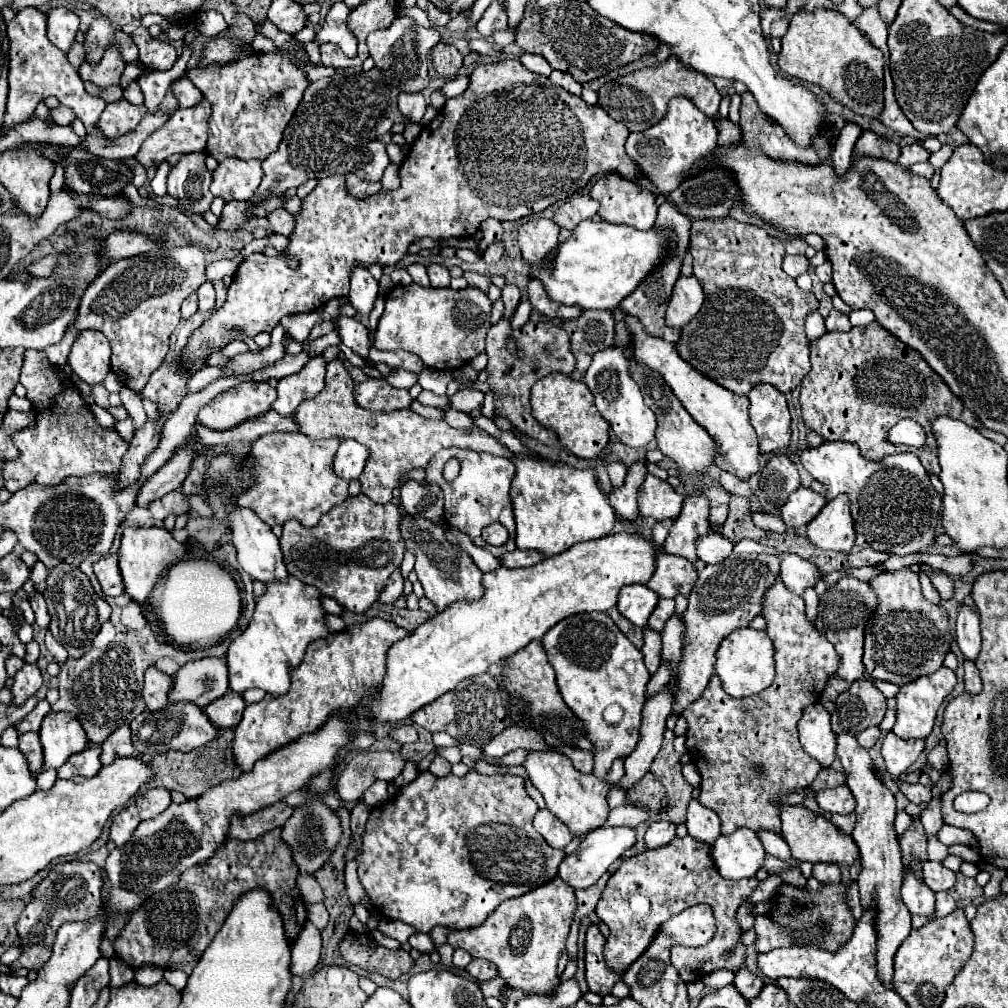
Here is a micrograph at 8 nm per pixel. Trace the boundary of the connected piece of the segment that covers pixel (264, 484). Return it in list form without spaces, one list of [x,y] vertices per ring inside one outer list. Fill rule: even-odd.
[[[278,432],[278,434],[260,436],[250,446],[250,450],[244,454],[246,468],[252,474],[252,484],[238,498],[238,504],[252,508],[268,526],[276,526],[276,524],[282,526],[290,518],[300,520],[308,528],[316,526],[322,514],[326,514],[330,508],[334,508],[336,504],[340,504],[348,498],[348,482],[338,478],[332,472],[332,458],[334,458],[338,446],[340,446],[340,438],[310,440],[300,432]]]

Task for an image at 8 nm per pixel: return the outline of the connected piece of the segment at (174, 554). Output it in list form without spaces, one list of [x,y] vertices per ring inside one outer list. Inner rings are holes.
[[[128,526],[122,534],[122,544],[120,544],[120,572],[124,578],[126,594],[142,604],[150,596],[154,584],[162,578],[162,574],[172,564],[176,564],[176,560],[182,560],[184,554],[186,546],[178,542],[172,536],[172,532],[166,530],[164,526],[150,526],[150,528]]]

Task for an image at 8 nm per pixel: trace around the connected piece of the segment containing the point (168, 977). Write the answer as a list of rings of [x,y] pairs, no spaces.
[[[164,970],[164,980],[170,984],[170,986],[174,986],[176,990],[184,990],[184,986],[186,986],[186,972],[184,970]]]

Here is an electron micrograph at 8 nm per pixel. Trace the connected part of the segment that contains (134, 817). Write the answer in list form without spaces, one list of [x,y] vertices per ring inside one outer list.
[[[134,804],[126,806],[122,812],[116,814],[116,818],[114,818],[112,826],[110,826],[110,840],[116,846],[122,846],[124,842],[130,840],[130,836],[134,834],[138,824],[140,824],[140,816],[136,812],[136,806]]]

